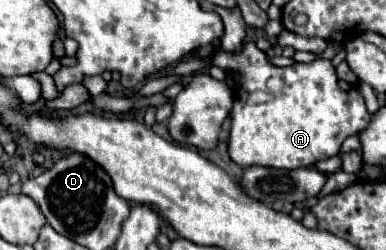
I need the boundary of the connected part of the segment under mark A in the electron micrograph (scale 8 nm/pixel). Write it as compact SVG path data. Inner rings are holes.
M248 41L238 53L216 51L212 63L238 77L236 99L230 111L232 129L228 155L240 167L262 165L290 171L312 167L318 161L338 155L346 137L356 135L370 125L364 97L354 85L338 79L336 69L328 59L292 65L300 69L282 69L272 65L268 55L260 51L256 43ZM270 79L282 81L276 91L268 89Z

